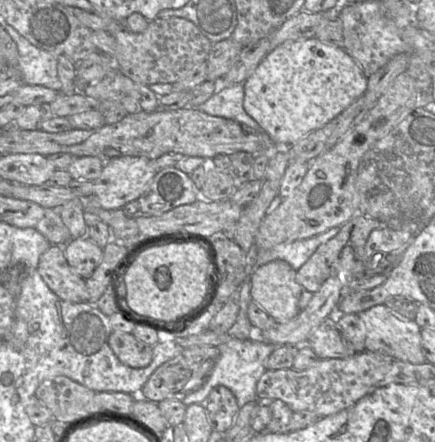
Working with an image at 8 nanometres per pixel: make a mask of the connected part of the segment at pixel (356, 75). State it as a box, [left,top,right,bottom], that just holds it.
[244,38,368,149]

